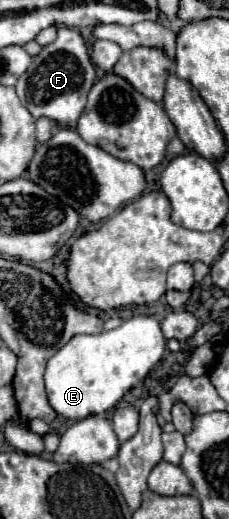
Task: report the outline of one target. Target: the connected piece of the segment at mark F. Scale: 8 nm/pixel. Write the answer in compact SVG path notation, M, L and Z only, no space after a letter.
M58 28L58 38L34 56L30 68L18 78L16 94L34 118L50 118L64 126L74 126L86 106L86 96L96 82L96 66L88 56L88 46L78 30Z

